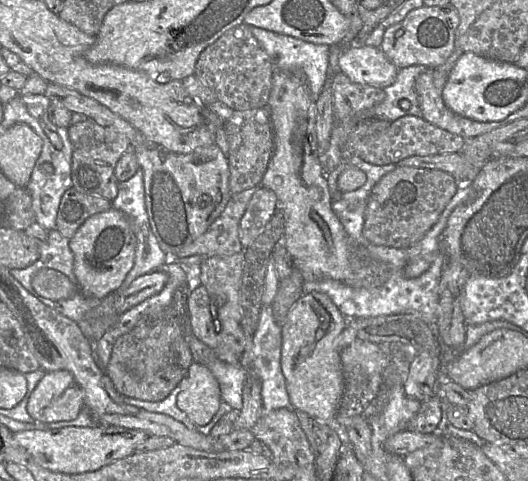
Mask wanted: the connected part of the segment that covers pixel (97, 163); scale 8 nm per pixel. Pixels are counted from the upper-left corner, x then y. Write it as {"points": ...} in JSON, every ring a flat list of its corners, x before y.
{"points":[[91,119,71,124,67,129,73,145,72,187,80,193,100,196,112,202,118,194,118,181,114,174,116,164,125,153,133,150,129,139]]}

